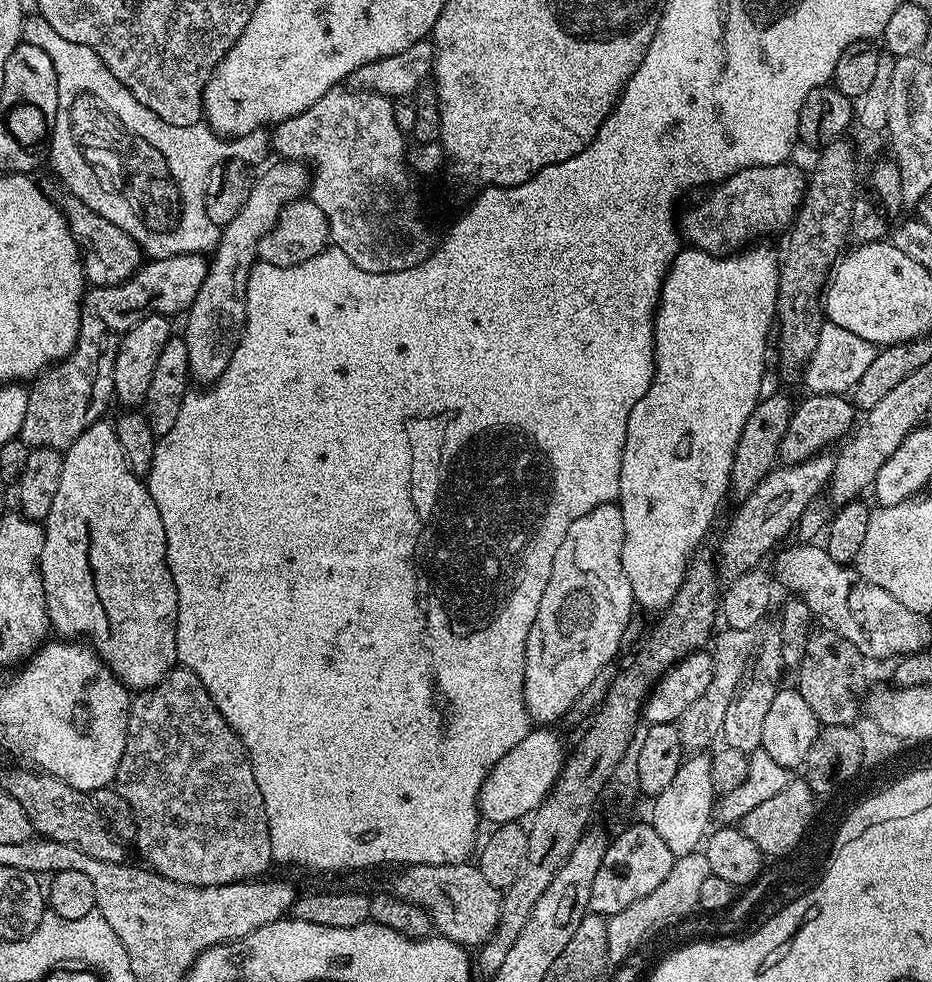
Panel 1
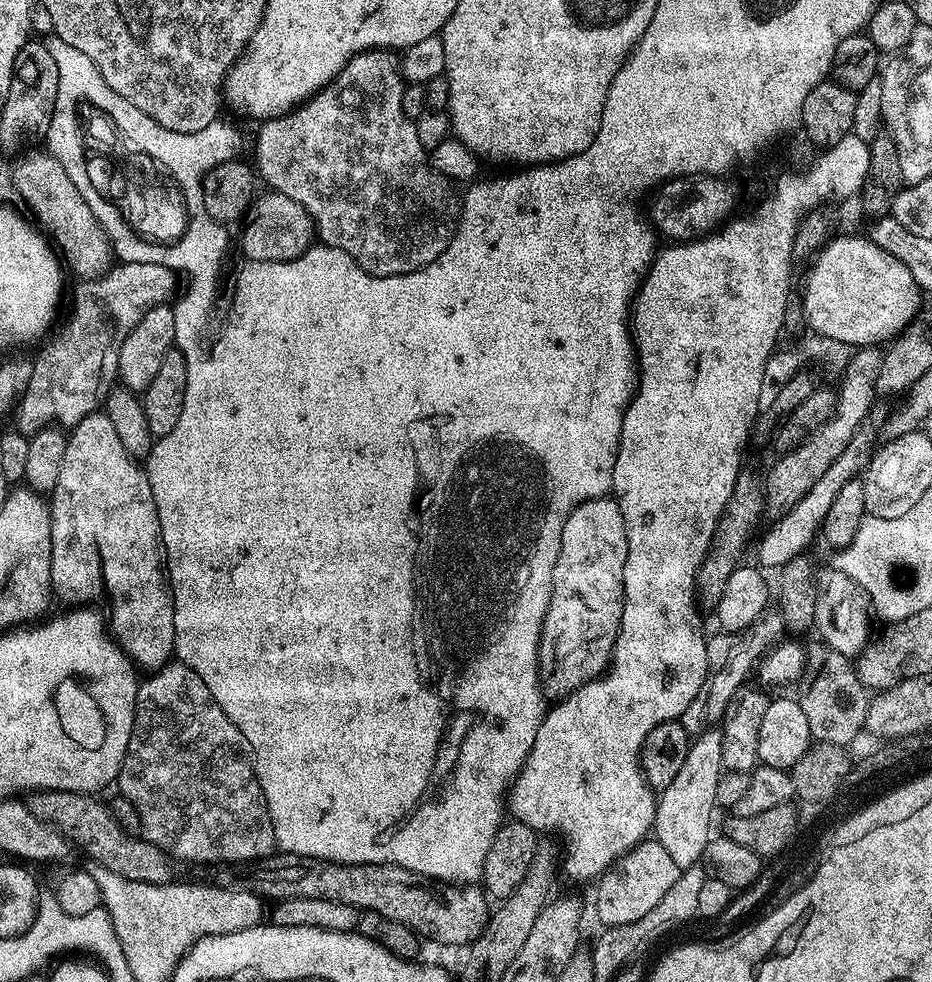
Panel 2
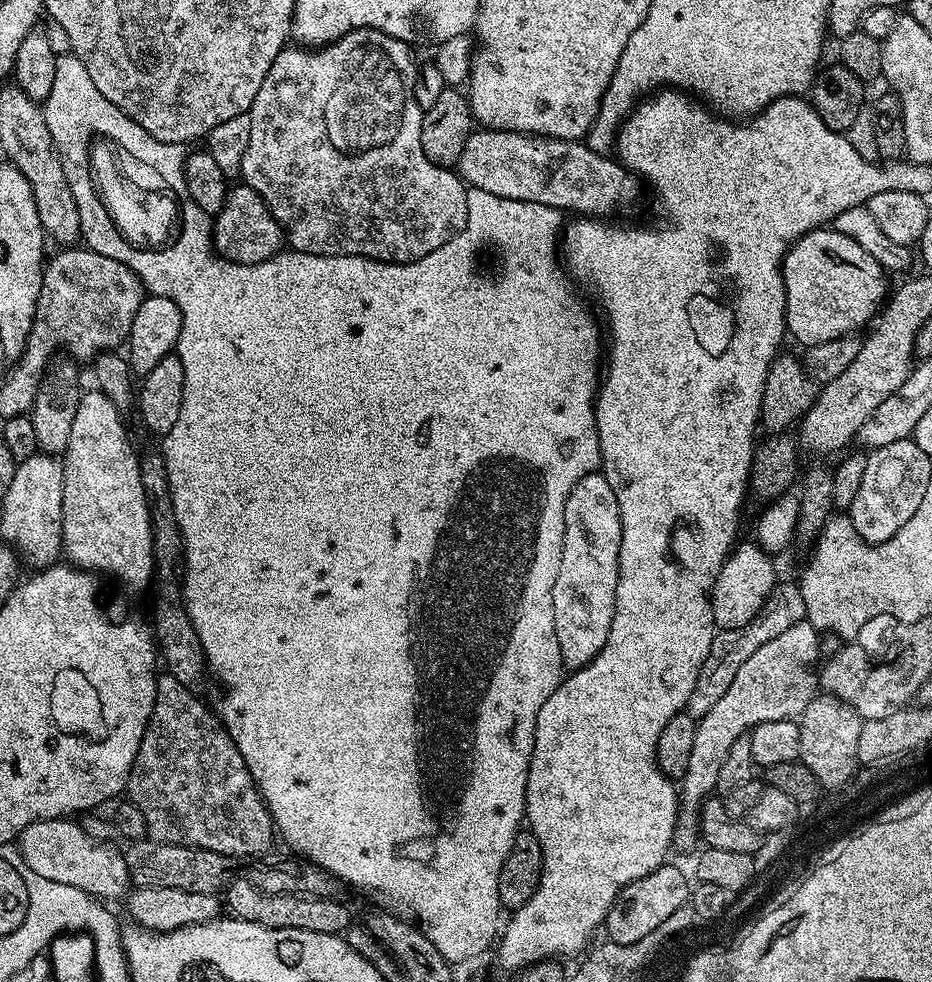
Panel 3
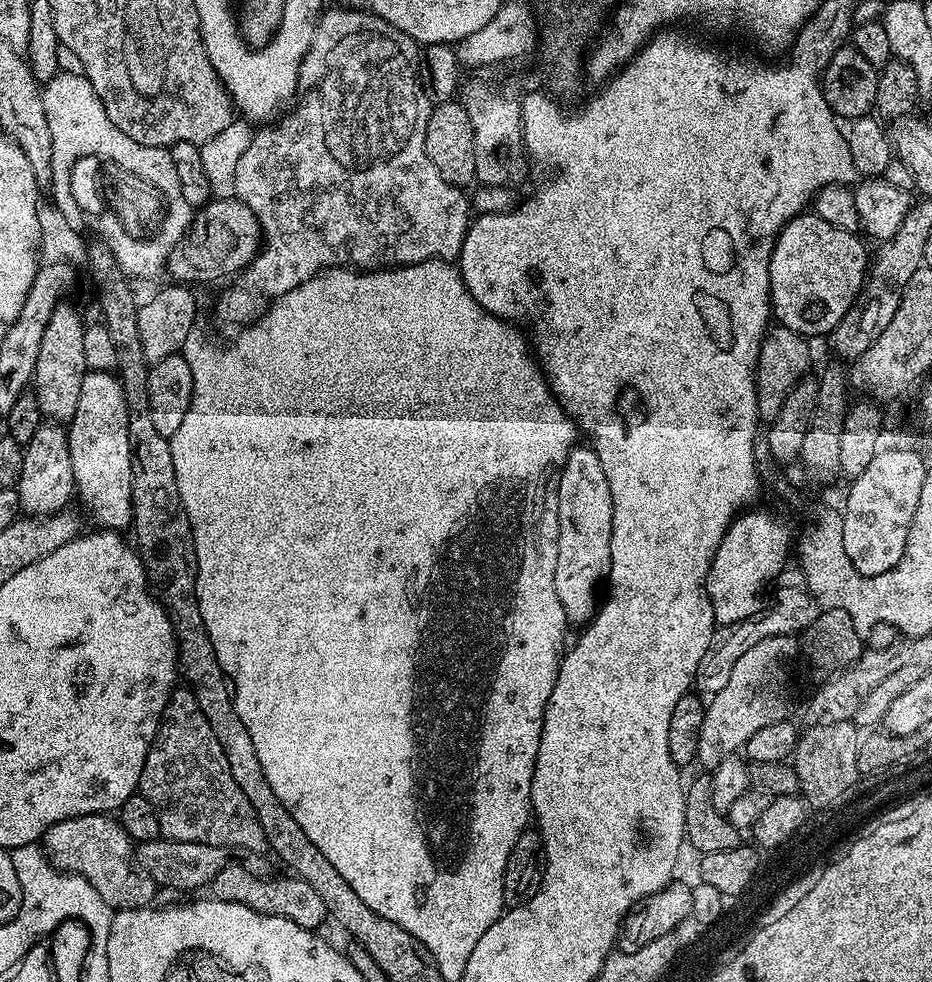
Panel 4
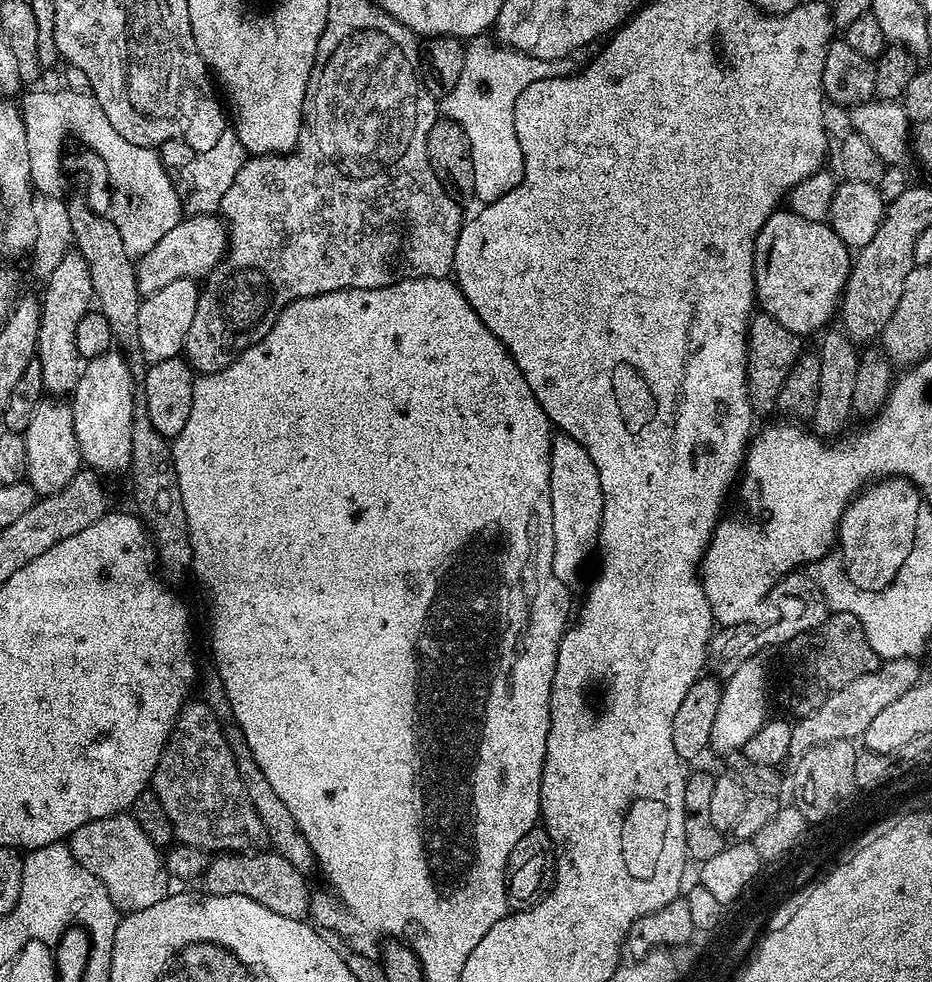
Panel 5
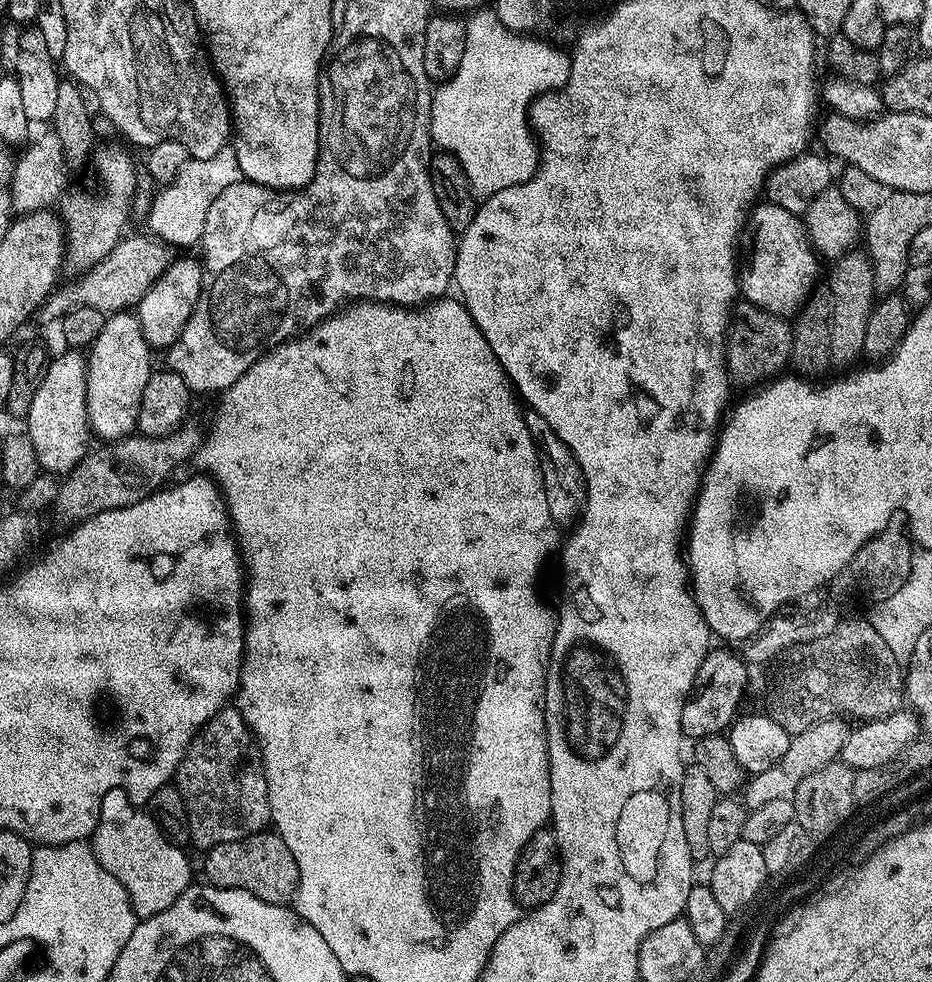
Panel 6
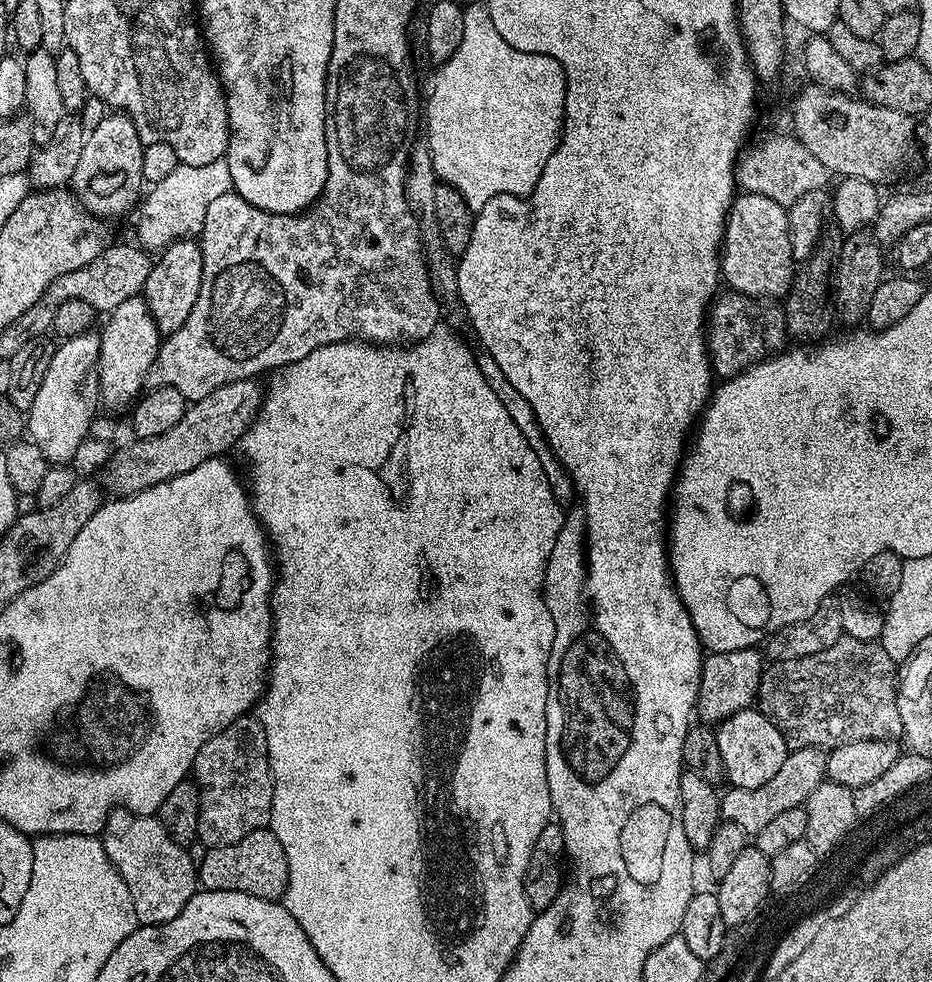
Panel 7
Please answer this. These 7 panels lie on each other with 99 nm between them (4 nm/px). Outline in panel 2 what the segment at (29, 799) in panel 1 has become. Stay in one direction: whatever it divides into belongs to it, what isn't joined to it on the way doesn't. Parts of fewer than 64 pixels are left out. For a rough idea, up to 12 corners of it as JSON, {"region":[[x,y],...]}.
{"region":[[86,792],[31,797],[39,820],[89,861],[134,882],[173,883],[177,861],[125,832]]}

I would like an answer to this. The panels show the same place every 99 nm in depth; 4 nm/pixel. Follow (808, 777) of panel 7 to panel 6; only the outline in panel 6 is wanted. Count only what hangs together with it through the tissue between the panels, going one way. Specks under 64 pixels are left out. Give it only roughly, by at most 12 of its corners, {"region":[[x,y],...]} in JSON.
{"region":[[820,720],[789,739],[770,770],[747,781],[752,808],[792,798],[807,775],[835,761],[849,725]]}

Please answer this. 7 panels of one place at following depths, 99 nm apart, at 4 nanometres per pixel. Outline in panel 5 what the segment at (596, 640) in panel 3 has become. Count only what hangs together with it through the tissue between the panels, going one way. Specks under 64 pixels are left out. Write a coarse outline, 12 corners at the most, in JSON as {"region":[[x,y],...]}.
{"region":[[553,435],[550,514],[565,586],[593,559],[602,482],[574,438]]}

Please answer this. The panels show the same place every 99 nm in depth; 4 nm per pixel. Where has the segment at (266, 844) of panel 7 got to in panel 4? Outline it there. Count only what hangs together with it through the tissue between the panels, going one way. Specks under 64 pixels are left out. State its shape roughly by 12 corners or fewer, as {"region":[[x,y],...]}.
{"region":[[230,862],[213,900],[286,918],[309,930],[329,919],[318,890],[299,876],[256,876]]}

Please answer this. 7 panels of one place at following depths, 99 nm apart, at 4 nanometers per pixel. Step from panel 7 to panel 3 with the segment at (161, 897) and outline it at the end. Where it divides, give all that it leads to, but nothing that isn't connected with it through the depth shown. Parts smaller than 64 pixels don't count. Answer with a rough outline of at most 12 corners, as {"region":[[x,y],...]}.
{"region":[[75,819],[35,820],[18,847],[50,882],[102,902],[130,888],[124,855]]}

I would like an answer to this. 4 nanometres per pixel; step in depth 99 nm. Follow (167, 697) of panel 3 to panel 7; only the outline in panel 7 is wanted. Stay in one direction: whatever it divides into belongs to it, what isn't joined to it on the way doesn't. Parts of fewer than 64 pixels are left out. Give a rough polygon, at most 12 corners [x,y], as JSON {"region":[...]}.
{"region":[[255,715],[198,750],[198,840],[269,827],[272,771]]}

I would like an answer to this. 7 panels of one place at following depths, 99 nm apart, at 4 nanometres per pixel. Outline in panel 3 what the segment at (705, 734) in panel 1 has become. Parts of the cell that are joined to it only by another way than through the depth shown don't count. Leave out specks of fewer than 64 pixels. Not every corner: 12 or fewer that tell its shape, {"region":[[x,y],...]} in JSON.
{"region":[[776,583],[741,628],[717,631],[690,690],[704,716],[742,662],[807,615],[799,583]]}

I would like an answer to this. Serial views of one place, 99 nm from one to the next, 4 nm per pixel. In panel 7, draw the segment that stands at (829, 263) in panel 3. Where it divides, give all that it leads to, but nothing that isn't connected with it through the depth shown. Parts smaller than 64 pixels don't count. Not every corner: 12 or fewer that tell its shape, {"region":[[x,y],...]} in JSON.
{"region":[[737,195],[724,224],[723,283],[786,297],[786,209]]}

